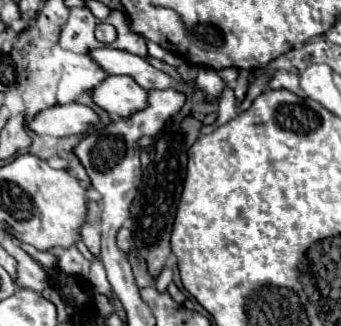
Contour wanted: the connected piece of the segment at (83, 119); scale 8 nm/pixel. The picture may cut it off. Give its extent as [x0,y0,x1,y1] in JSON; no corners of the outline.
[29,104,99,136]

